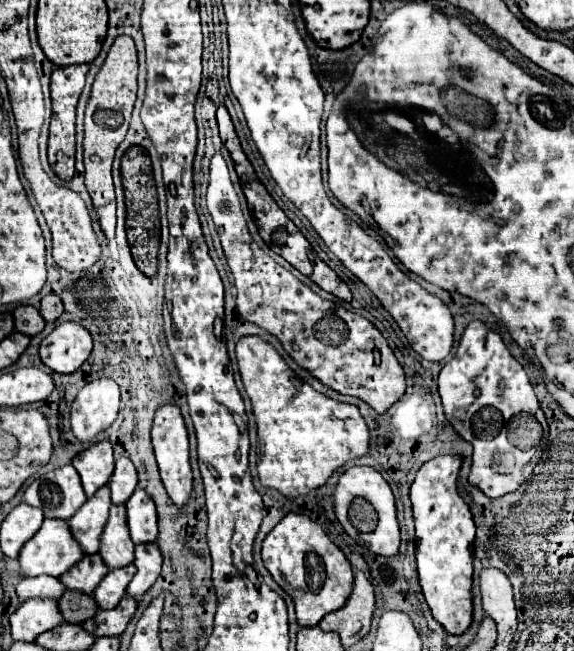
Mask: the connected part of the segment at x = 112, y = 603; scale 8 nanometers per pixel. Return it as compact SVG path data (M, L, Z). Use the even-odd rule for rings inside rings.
M133 565L109 571L103 577L103 581L97 585L95 593L93 593L95 603L99 605L99 609L113 609L113 607L117 607L117 603L125 595L125 589L127 589L129 581L133 579L133 575L135 575L135 567Z

